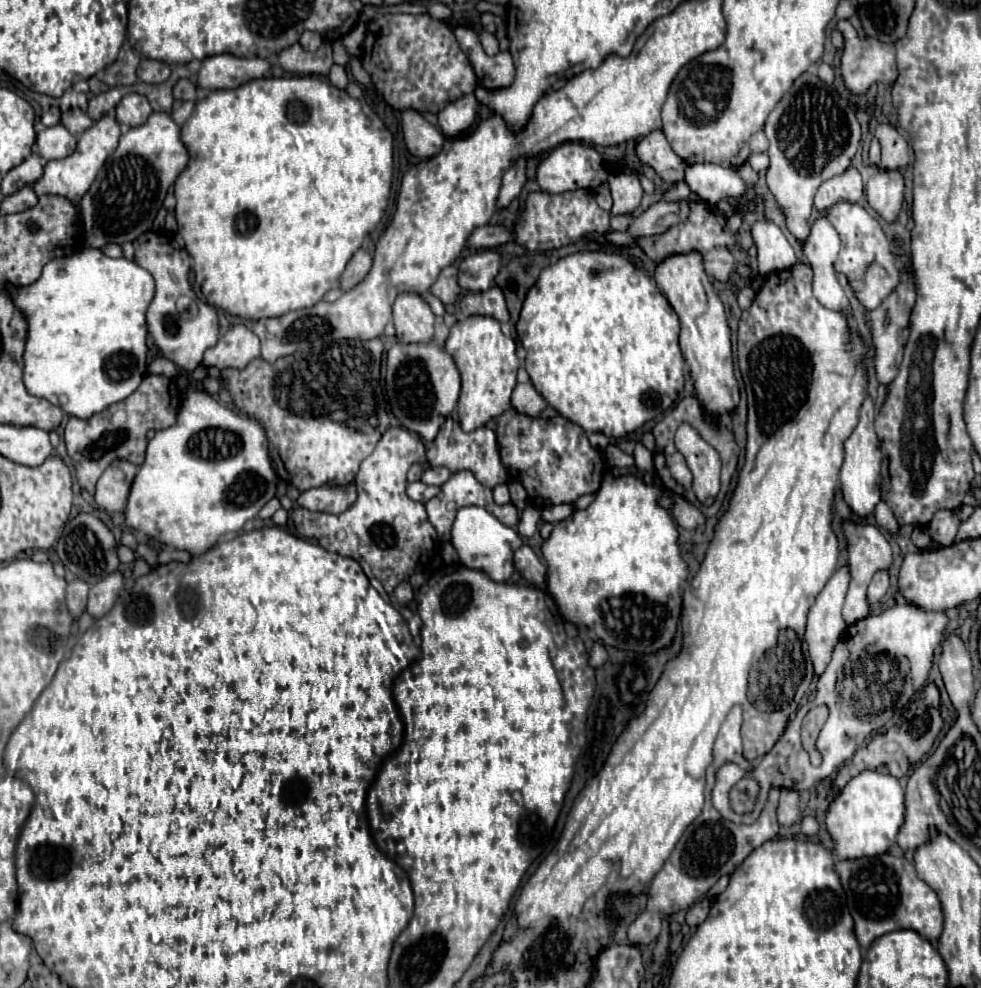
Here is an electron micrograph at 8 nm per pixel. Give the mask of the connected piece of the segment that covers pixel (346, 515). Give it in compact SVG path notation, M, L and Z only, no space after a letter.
M402 426L388 428L374 452L360 464L354 480L358 488L356 504L342 514L310 512L296 506L292 520L298 534L316 540L328 552L354 558L364 572L380 580L384 590L392 594L400 582L412 576L422 550L436 546L436 530L428 522L424 504L410 500L406 494L406 472L414 462L426 462L422 440Z

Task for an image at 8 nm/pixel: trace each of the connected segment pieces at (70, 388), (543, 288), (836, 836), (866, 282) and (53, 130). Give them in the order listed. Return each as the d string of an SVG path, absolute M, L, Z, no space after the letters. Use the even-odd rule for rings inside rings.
M82 248L82 250L78 250L74 254L68 254L64 258L50 260L44 266L42 276L34 284L30 284L30 286L10 286L10 284L6 284L6 290L10 292L12 302L24 314L26 324L28 324L26 350L24 350L24 386L32 396L44 398L50 404L60 406L70 416L90 418L92 414L98 414L98 412L106 410L110 404L116 404L116 402L124 400L126 396L130 396L138 388L138 384L146 376L146 354L148 354L148 346L146 346L146 334L148 334L148 330L146 330L146 308L148 308L150 300L154 298L154 278L148 270L144 270L142 266L138 266L132 260L108 258L104 252L100 252L96 248Z
M584 250L584 252L574 252L566 258L560 258L554 266L548 266L540 272L538 282L530 288L522 312L520 312L520 320L516 324L518 330L518 338L522 342L522 346L526 348L526 370L530 374L530 380L534 380L534 388L538 390L538 394L542 394L542 398L554 408L558 410L564 418L580 424L586 432L602 432L608 438L620 438L626 436L634 430L638 430L640 426L644 426L646 422L654 420L660 412L666 412L674 400L678 398L678 392L682 392L684 388L684 358L678 346L678 332L680 332L680 322L676 312L672 310L672 306L668 304L668 300L658 292L658 288L650 282L650 278L638 270L630 259L622 255L620 252L592 252L592 250Z
M866 770L854 776L830 802L826 810L826 830L834 840L838 860L884 854L904 822L904 788L898 778Z
M838 202L836 206L828 208L826 218L836 228L842 240L842 248L836 260L836 270L848 276L850 288L854 290L854 296L860 300L860 304L868 310L874 310L900 282L896 256L890 250L890 242L886 234L880 232L880 222L876 222L862 206L850 202ZM860 258L866 260L864 272L860 272Z
M56 124L38 132L36 146L40 158L44 158L46 162L66 158L76 150L76 136L72 136L62 124Z

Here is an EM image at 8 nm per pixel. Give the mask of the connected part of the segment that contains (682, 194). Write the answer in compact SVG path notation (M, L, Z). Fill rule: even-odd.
M678 182L674 186L670 186L670 192L666 192L666 200L682 200L690 194L690 188L686 186L686 182Z

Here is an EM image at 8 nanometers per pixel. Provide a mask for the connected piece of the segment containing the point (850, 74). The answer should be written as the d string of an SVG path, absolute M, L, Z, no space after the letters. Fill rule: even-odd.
M840 20L836 26L844 34L844 52L840 58L840 70L842 70L842 80L844 86L852 94L864 94L872 82L884 82L886 76L896 76L896 48L894 44L884 44L876 38L868 36L856 36L854 26L848 20Z

